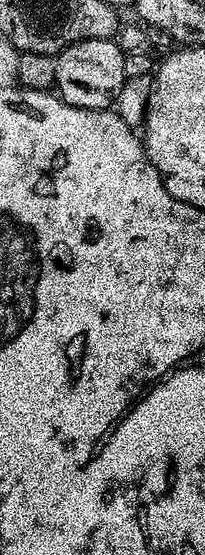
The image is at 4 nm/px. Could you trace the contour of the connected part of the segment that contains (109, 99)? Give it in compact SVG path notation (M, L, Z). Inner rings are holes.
M115 38L78 41L55 56L55 90L61 99L71 107L81 107L91 111L107 111L115 104L124 84L125 52Z

